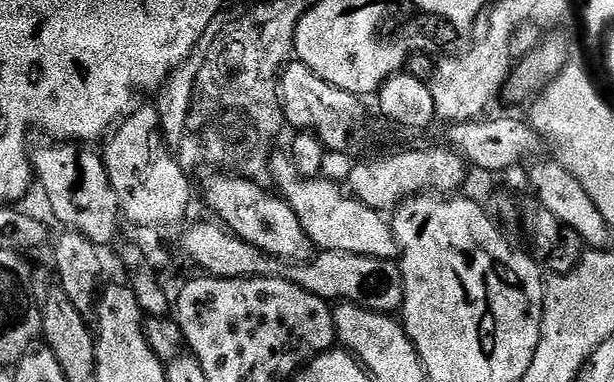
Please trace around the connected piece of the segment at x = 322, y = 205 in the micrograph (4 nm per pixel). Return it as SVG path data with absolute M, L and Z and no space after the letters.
M287 154L276 155L269 165L269 172L270 175L275 175L274 187L287 201L293 214L297 214L305 234L316 249L372 256L382 260L395 260L399 256L399 243L393 234L388 217L382 212L374 212L360 200L345 194L342 183L339 185L331 180L323 180L324 178L303 177Z

